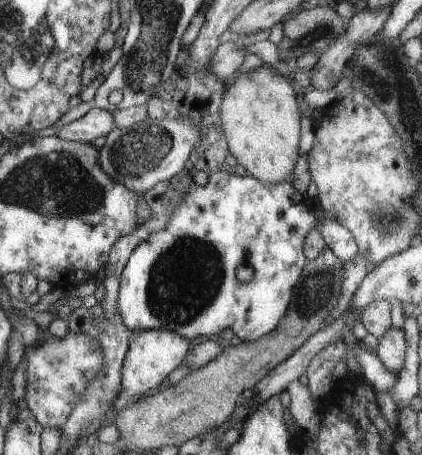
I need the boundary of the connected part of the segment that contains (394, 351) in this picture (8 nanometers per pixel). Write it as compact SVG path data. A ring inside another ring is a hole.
M390 327L377 340L378 346L376 346L375 355L388 372L398 374L402 368L406 351L405 336L402 330Z

